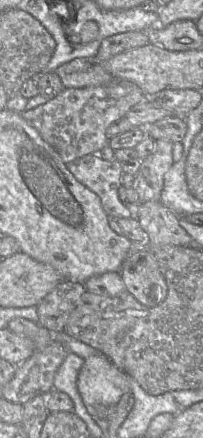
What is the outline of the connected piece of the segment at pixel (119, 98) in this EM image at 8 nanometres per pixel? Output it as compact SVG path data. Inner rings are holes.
M114 78L102 86L65 88L45 104L22 113L23 118L33 126L42 139L51 145L65 164L88 154L98 153L109 144L107 129L137 103L147 97L135 83Z

